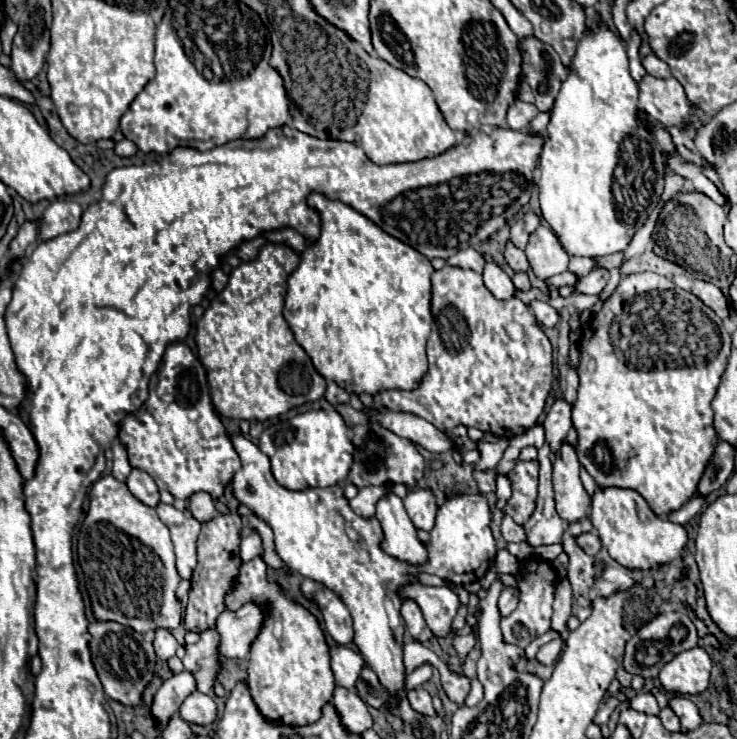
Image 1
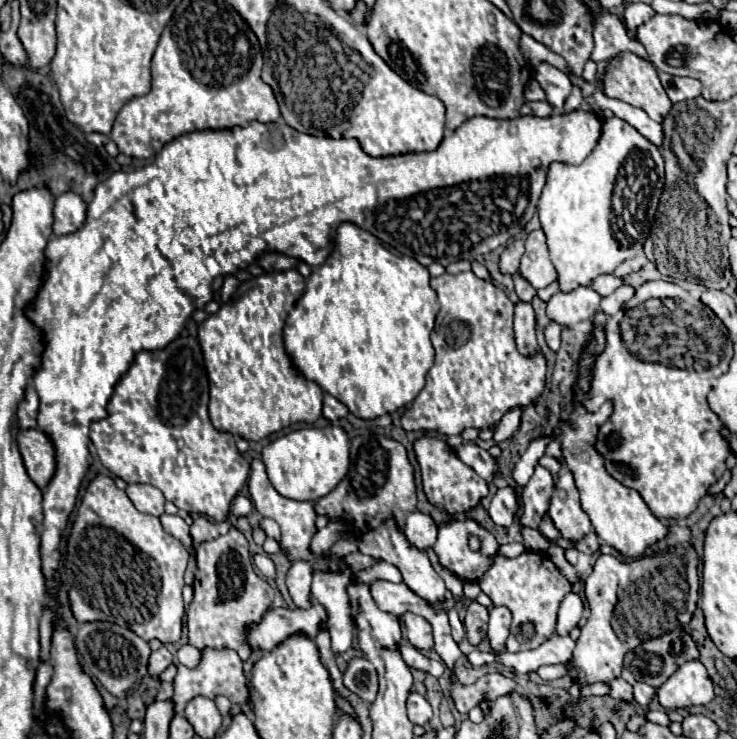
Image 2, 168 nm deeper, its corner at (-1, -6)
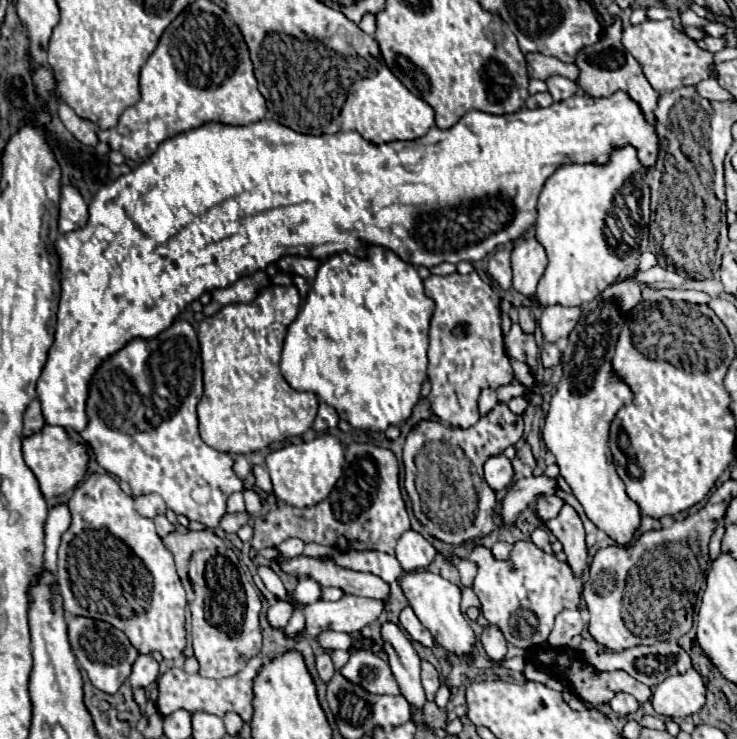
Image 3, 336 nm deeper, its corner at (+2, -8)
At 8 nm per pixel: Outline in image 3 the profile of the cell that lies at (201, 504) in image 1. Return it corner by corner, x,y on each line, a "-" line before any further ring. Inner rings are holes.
210,528
200,530
200,532
186,532
186,534
172,532
162,540
168,546
168,550
174,554
178,576
184,584
188,602
192,602
194,592
192,592
192,586
190,586
190,578
188,578
188,560
190,560
190,556
198,550
204,550
204,548
220,548
224,544
224,540
218,538

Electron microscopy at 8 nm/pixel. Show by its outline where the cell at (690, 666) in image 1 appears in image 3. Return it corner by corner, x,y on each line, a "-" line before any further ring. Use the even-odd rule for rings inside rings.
690,668
684,674
670,676
656,686
652,694
652,706
658,714
670,718
682,718
698,712
706,702
706,684
698,670

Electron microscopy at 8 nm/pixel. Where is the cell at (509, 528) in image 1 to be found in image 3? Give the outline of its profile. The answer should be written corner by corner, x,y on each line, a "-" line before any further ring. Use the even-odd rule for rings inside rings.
536,528
536,530
532,532
530,540
532,540
540,550
544,550
544,552
550,552
550,550
552,550
552,548
550,548
550,540
548,540
548,532
546,532
544,528

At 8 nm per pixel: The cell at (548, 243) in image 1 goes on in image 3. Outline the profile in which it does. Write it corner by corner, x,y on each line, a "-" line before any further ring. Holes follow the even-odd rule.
532,236
524,238
512,250
512,272
514,272
514,288
524,296
532,296
536,292
536,284
540,282
544,268
548,264
544,246

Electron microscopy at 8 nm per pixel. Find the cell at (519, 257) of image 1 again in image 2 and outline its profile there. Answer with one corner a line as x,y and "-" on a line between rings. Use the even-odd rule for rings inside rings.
519,272
513,274
513,280
515,280
515,292
517,292
519,300
521,302
531,302
533,296
535,296
535,288
529,282
523,282
523,276

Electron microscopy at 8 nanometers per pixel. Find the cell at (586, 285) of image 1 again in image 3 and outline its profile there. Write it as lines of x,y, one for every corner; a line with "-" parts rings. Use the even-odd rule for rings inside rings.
562,304
542,308
540,328
542,328
544,340
548,340
548,342
564,340
576,326
580,312
582,312
580,306
562,306

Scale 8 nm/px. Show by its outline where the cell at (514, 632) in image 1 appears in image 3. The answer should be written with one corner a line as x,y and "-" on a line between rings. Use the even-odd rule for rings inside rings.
530,540
516,542
508,560
496,560
490,548
476,544
468,556
478,566
472,590
482,602
482,614
504,632
506,640
522,650
546,644
554,616
566,608
578,608
582,584
574,576
568,562
560,562
554,554
546,554

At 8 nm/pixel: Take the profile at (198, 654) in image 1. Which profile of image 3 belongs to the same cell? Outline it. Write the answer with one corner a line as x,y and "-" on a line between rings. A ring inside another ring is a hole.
256,656
248,662
248,666
244,670
240,670
232,678
220,678
220,680
202,678
200,674
186,674
182,668
170,668
158,680
158,690
160,690
160,696
156,702
158,712
162,716
168,716
180,708
184,708
188,712
196,712
196,710
210,712
216,716
224,716
226,712
236,712
236,714
240,714
240,718
244,722
250,722
250,718
252,718
252,696
254,696
252,694
252,680
254,680
260,666
262,666
262,660

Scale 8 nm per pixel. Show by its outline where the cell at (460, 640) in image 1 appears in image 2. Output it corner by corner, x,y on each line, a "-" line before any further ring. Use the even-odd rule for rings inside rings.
471,602
467,606
465,628
467,628
467,638
473,646
477,646
487,636
487,618
489,618
489,612
485,606
477,602

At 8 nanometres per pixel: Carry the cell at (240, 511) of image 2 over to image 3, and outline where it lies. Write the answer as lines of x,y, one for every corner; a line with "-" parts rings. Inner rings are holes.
244,490
244,502
246,502
246,512
248,512
248,514
258,514
258,512
260,512
260,508
262,508
260,496
258,496
256,492

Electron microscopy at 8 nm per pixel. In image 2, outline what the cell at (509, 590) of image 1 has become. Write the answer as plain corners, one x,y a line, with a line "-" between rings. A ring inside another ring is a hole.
495,606
489,614
489,630
487,630
487,638
491,642
493,652
505,650
509,626
511,626
511,612
505,606

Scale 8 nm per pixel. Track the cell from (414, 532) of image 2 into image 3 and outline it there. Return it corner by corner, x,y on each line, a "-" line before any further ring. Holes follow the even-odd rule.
406,530
396,546
396,558
406,572
426,568
436,556
434,546
416,530

